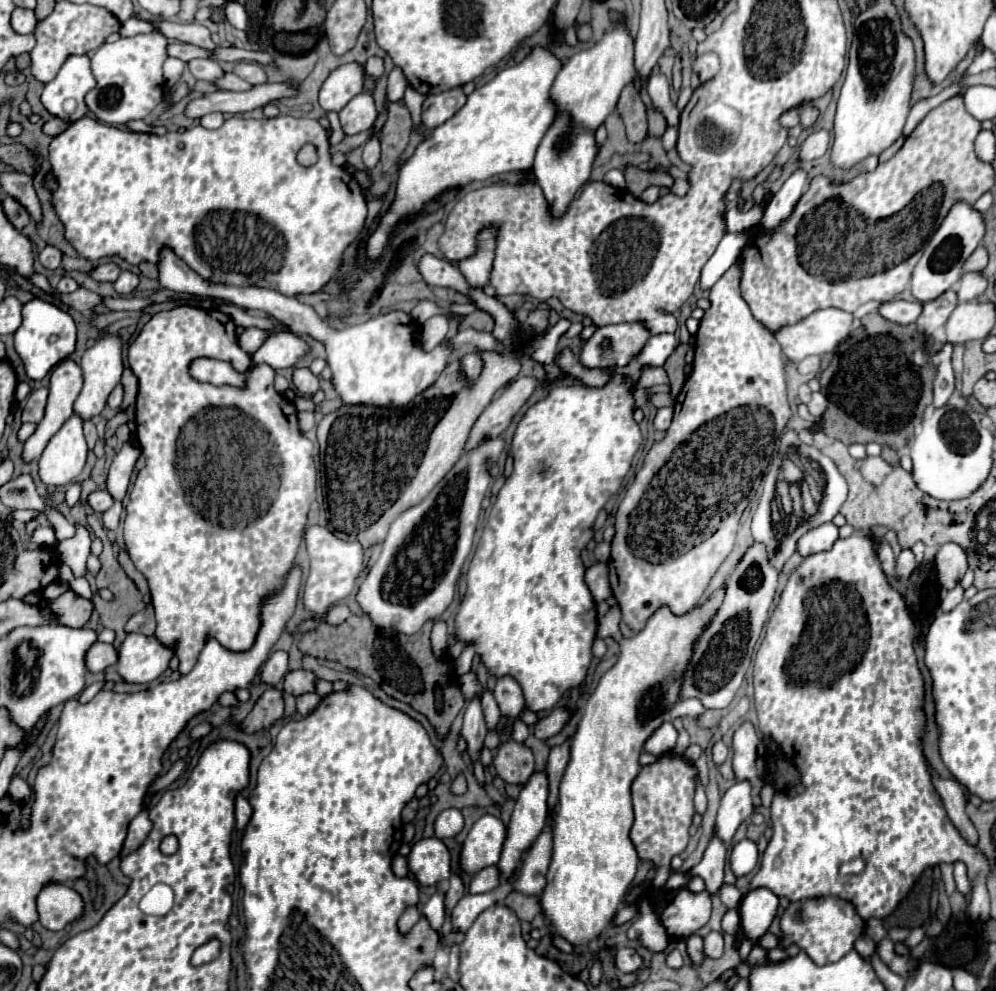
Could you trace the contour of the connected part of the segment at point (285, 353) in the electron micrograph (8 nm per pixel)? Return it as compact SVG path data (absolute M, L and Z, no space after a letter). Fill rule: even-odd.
M273 327L267 333L269 335L263 341L263 345L251 355L253 365L265 363L271 369L279 371L279 369L295 367L311 351L311 347L289 327L283 327L283 329Z

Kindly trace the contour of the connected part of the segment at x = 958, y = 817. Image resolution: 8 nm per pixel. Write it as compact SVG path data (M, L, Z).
M929 769L931 773L931 781L945 805L945 811L949 815L949 819L953 821L953 825L959 829L959 833L971 843L971 845L977 845L977 831L975 827L971 825L971 821L967 819L965 815L965 791L963 791L963 785L955 779L943 779L939 777L939 773L935 769Z

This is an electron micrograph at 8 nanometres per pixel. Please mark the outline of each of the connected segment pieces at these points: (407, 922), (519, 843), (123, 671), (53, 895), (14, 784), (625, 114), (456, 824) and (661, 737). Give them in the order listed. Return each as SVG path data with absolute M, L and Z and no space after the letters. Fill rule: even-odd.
M407 907L405 913L399 917L399 923L397 923L399 931L401 931L401 933L409 933L411 927L419 921L419 917L421 917L421 915L419 915L417 907Z
M535 771L529 781L523 785L519 797L517 797L517 803L515 803L515 811L511 815L511 821L509 821L509 835L507 835L507 841L505 841L505 847L503 847L503 853L501 853L501 859L499 859L499 873L503 879L509 879L515 869L519 867L521 863L521 853L531 847L531 843L537 839L537 835L541 833L543 825L545 825L545 819L547 819L547 797L549 797L549 789L547 789L547 773L545 771Z
M129 633L119 647L117 673L127 683L151 683L169 667L171 657L173 649L161 645L157 637Z
M61 883L45 885L37 897L39 923L51 931L61 931L67 923L83 917L83 897Z
M13 775L11 777L11 785L9 785L9 795L13 799L17 799L17 801L27 803L29 801L29 795L31 795L31 789L29 789L29 785L27 785L25 779L21 779L19 775Z
M629 83L623 87L623 93L617 103L617 115L625 123L627 137L629 135L643 135L643 137L631 137L631 141L641 141L647 135L647 119L645 119L645 105L637 93L637 89Z
M445 809L435 819L435 837L437 839L449 839L455 837L463 829L463 815L459 809Z
M665 721L665 723L645 741L643 749L659 757L659 755L669 753L669 751L675 747L675 741L677 741L677 731L675 731L675 727L673 727L669 721Z

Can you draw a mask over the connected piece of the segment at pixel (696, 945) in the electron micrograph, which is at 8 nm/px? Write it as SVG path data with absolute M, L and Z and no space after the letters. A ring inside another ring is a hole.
M691 935L691 937L687 939L687 955L689 955L689 959L691 959L691 963L693 963L695 967L699 967L699 965L703 963L703 959L705 959L703 939L701 939L699 935Z

